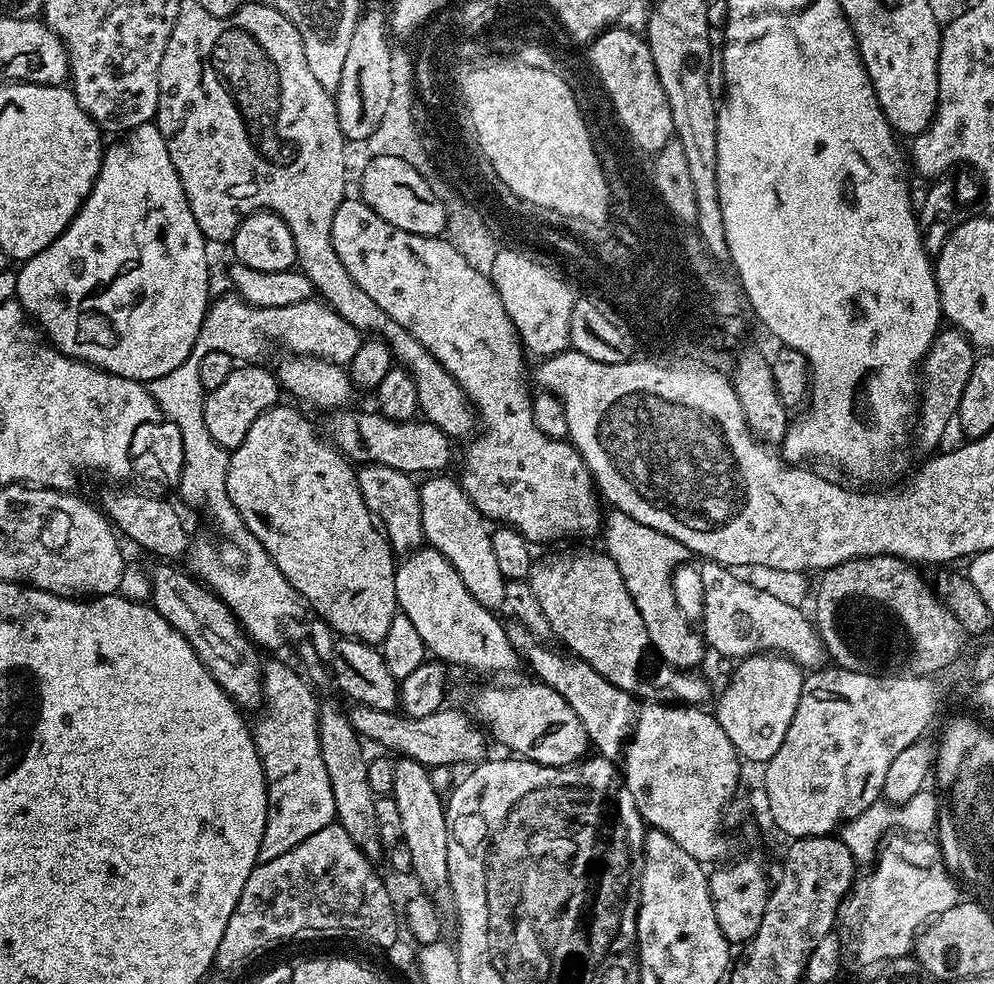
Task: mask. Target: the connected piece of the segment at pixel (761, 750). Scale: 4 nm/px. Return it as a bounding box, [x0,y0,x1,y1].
[714,653,804,763]

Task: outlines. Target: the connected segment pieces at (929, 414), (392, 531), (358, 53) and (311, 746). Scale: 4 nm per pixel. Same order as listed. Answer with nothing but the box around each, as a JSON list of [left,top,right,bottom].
[[914,326,977,454],[356,464,425,554],[334,8,392,144],[252,660,336,864]]

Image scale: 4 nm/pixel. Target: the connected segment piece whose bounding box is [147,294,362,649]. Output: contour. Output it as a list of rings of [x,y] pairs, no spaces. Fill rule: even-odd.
[[[236,294],[220,296],[211,301],[208,313],[204,316],[202,330],[194,342],[194,350],[170,374],[162,374],[162,378],[154,378],[147,385],[150,395],[158,402],[158,406],[178,426],[182,434],[184,447],[184,469],[180,475],[178,493],[188,504],[197,504],[212,515],[216,528],[228,539],[228,544],[240,555],[240,568],[231,568],[212,548],[204,548],[196,556],[195,575],[211,591],[215,592],[240,622],[240,627],[261,649],[280,648],[284,644],[284,623],[296,620],[306,612],[304,598],[286,582],[282,570],[270,558],[270,554],[250,534],[250,530],[242,522],[234,502],[230,502],[230,494],[226,490],[226,474],[228,473],[229,449],[218,446],[214,438],[210,438],[210,430],[206,430],[204,417],[205,391],[202,378],[198,378],[198,366],[205,354],[210,350],[222,350],[233,358],[248,348],[248,340],[281,340],[288,347],[287,351],[301,356],[316,356],[320,360],[328,360],[332,364],[346,366],[358,354],[358,346],[362,333],[350,322],[346,322],[327,304],[319,299],[311,298],[302,302],[294,302],[290,306],[277,308],[256,308]]]

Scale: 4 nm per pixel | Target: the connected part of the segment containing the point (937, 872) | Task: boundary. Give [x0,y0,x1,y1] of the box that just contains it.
[842,834,962,964]

